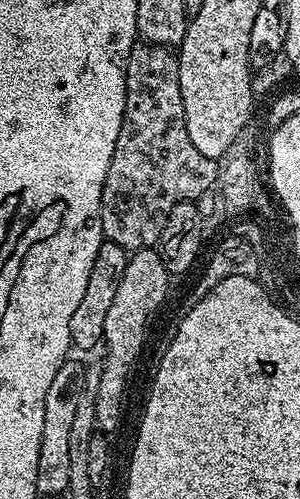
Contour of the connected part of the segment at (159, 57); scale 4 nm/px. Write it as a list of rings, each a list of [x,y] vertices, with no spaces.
[[[135,42],[126,62],[126,104],[124,105],[124,117],[120,125],[120,137],[116,137],[116,149],[112,153],[112,161],[108,165],[108,173],[104,177],[104,189],[102,190],[103,236],[112,240],[116,245],[120,245],[128,253],[150,249],[155,245],[161,244],[164,225],[168,221],[168,213],[172,213],[172,209],[176,209],[176,205],[181,203],[201,200],[201,195],[209,187],[211,190],[217,184],[219,170],[219,160],[204,157],[204,153],[200,153],[200,149],[196,149],[196,145],[192,145],[192,137],[188,137],[188,125],[184,121],[184,101],[180,97],[180,73],[178,72],[177,54],[171,48],[161,47],[155,43]]]

